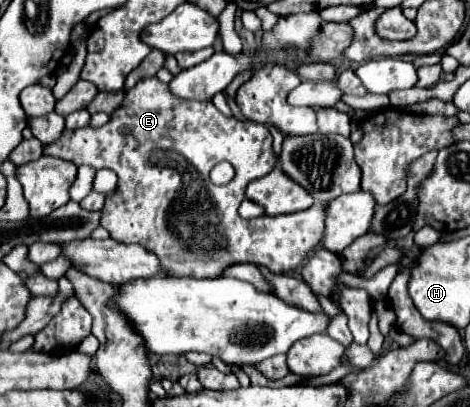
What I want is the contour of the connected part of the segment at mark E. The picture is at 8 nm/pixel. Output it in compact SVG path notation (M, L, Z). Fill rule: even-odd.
M156 76L144 78L134 88L126 90L122 104L116 112L112 112L104 126L64 130L56 142L44 146L44 154L74 162L76 166L88 164L96 170L114 170L118 174L118 186L106 196L102 226L118 242L146 246L146 250L160 258L162 266L172 276L216 278L232 262L262 264L276 274L284 274L298 268L308 254L320 246L320 238L324 236L326 204L314 204L308 210L280 216L260 216L252 220L240 218L238 206L240 196L244 196L246 190L246 180L266 176L276 166L278 156L272 150L272 134L258 122L240 122L236 118L224 116L210 100L190 102L176 98L170 94L168 84L162 84ZM224 160L234 166L236 174L228 184L216 186L210 182L208 174L218 162Z

